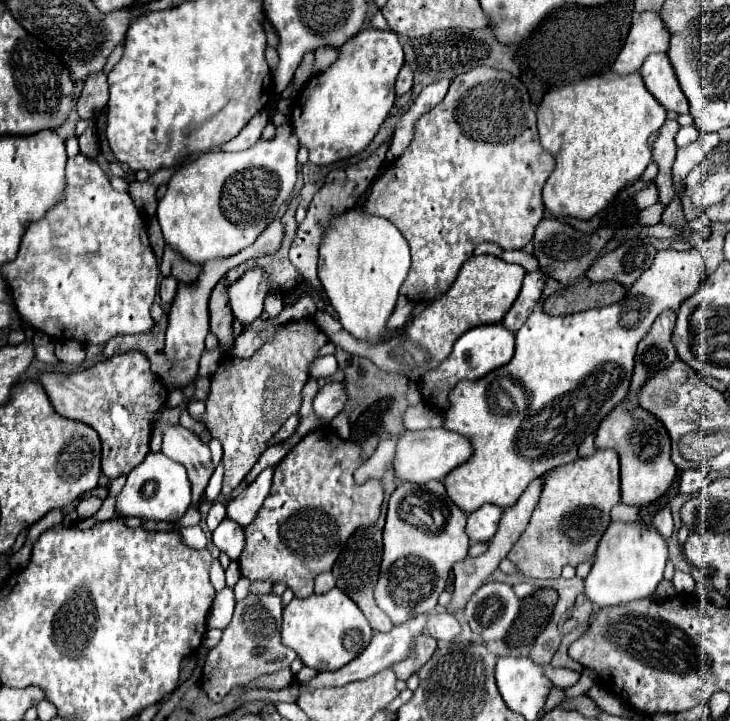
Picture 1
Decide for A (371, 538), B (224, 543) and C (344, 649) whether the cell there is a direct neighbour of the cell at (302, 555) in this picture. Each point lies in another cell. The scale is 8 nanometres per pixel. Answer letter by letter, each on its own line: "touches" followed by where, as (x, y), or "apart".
A: touches (348, 539)
B: touches (243, 544)
C: touches (305, 596)

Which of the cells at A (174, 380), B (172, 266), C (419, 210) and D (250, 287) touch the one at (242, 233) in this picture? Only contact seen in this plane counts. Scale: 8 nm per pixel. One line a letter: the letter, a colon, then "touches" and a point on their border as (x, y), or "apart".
A: touches (239, 250)
B: touches (182, 255)
C: apart
D: apart

